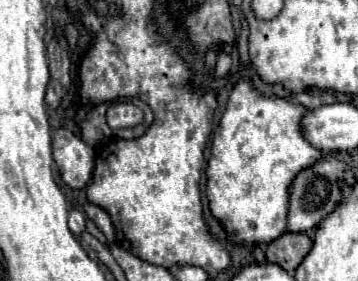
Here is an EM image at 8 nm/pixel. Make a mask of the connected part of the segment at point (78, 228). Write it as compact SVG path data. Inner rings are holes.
M71 209L68 216L68 227L70 227L70 231L80 239L82 233L86 231L85 214L77 209Z

